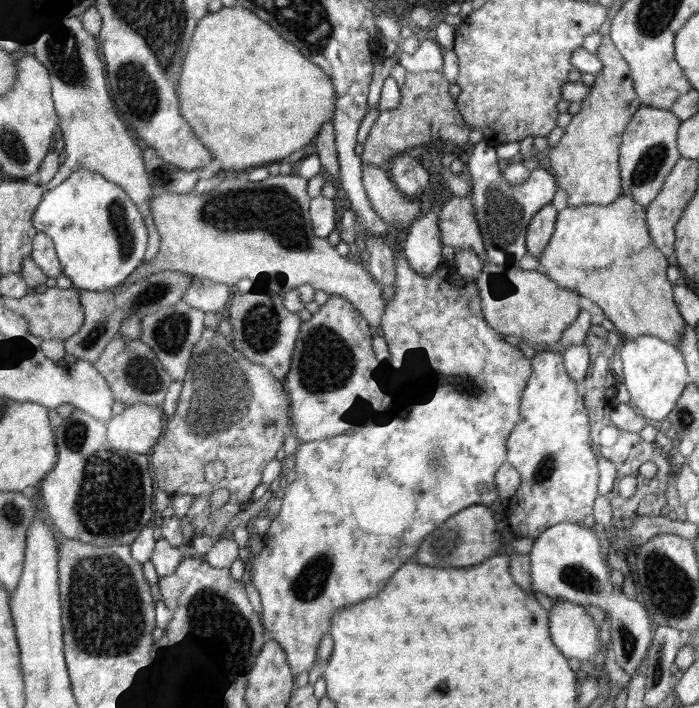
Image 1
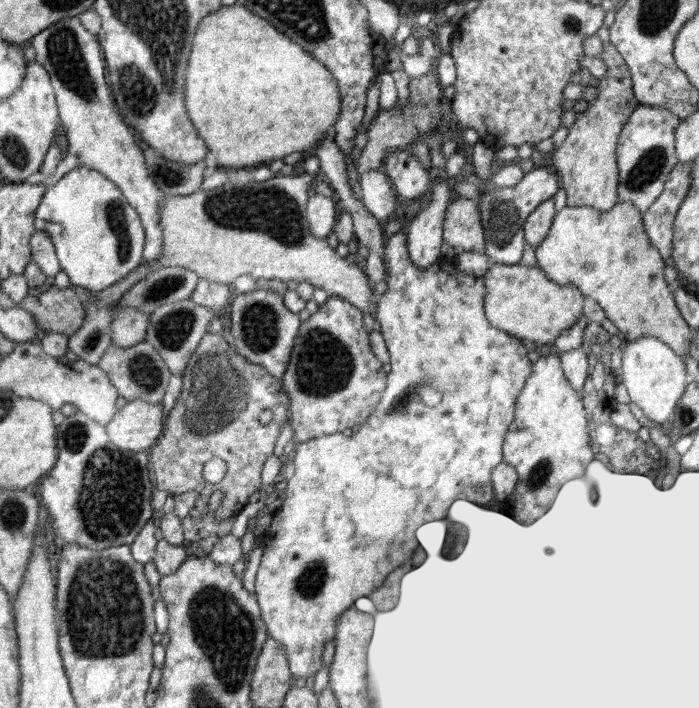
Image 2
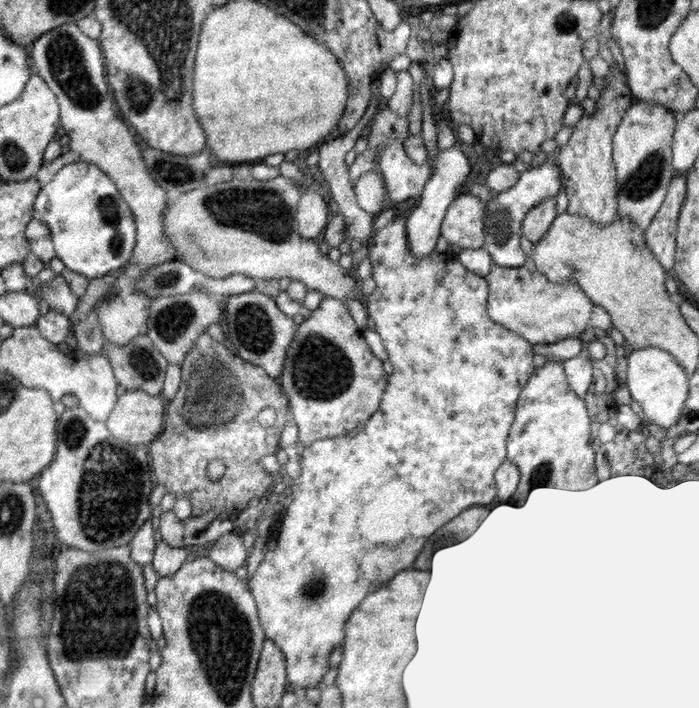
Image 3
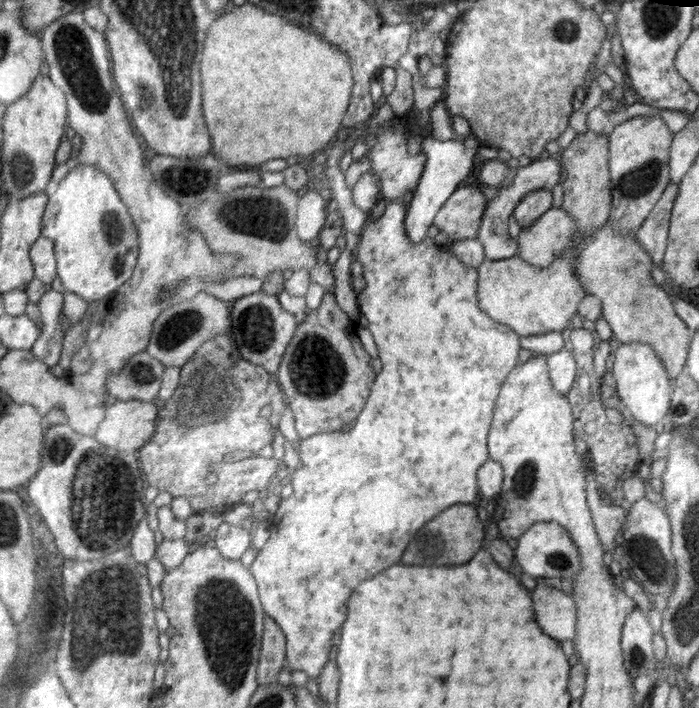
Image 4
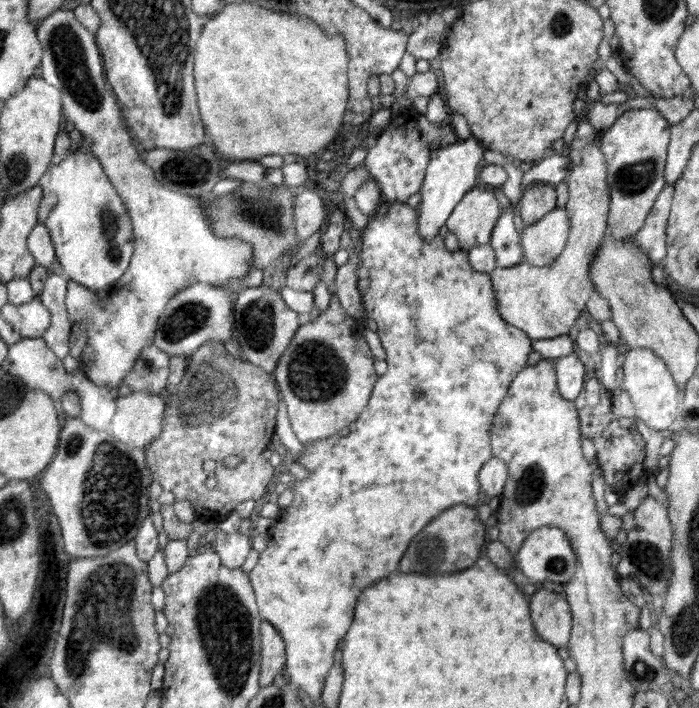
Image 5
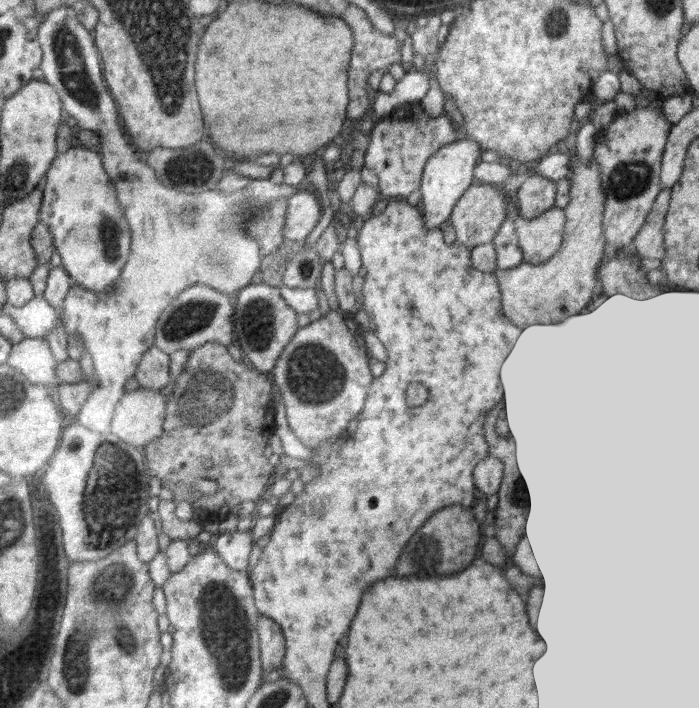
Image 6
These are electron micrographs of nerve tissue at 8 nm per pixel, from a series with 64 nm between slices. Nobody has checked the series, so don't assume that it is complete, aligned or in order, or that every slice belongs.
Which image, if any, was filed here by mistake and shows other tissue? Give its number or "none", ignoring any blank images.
none

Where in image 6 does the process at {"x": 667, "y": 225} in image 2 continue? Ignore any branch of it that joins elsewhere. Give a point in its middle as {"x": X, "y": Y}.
{"x": 649, "y": 244}

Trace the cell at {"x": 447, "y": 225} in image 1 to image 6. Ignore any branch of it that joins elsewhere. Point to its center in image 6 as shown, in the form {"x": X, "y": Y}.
{"x": 482, "y": 210}

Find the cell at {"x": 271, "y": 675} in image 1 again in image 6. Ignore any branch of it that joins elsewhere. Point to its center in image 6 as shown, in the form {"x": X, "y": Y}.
{"x": 273, "y": 643}

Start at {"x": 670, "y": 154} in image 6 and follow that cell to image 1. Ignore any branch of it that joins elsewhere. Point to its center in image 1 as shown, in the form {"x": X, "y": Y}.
{"x": 692, "y": 136}

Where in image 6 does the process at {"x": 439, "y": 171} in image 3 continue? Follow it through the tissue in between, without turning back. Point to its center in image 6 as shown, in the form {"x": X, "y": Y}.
{"x": 448, "y": 173}

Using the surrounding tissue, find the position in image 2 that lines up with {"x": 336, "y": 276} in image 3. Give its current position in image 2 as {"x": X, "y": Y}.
{"x": 343, "y": 275}

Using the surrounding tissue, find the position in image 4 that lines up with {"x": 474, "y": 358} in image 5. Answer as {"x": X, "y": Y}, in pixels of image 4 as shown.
{"x": 463, "y": 355}

